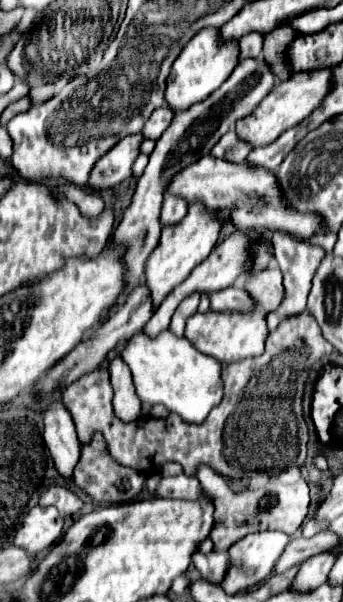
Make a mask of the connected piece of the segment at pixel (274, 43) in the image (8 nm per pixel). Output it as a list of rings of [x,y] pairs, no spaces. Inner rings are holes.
[[[276,28],[268,34],[264,34],[264,60],[268,62],[270,70],[276,72],[276,78],[284,80],[290,76],[288,72],[288,64],[284,64],[284,48],[288,48],[288,42],[292,42],[296,38],[298,32],[292,32],[292,28]]]

